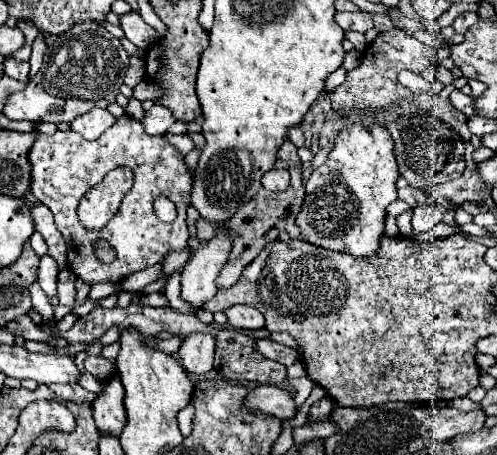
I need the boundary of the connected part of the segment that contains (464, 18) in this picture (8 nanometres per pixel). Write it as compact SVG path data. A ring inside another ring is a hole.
M464 12L464 14L460 14L460 16L454 20L452 28L456 30L456 34L464 34L476 20L478 20L478 14L476 14L476 12Z

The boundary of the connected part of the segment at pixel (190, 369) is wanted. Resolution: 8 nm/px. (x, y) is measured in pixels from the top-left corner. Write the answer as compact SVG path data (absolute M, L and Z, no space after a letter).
M192 334L184 338L180 362L188 374L206 374L212 370L214 338L208 334Z

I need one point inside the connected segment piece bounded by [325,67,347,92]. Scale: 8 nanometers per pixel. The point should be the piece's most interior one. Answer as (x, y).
(336, 78)

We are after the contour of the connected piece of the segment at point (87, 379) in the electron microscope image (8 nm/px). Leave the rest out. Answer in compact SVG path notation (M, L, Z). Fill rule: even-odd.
M84 374L82 380L80 380L80 386L86 388L88 392L96 394L96 396L102 396L104 394L104 384L100 380L96 380L92 374Z

